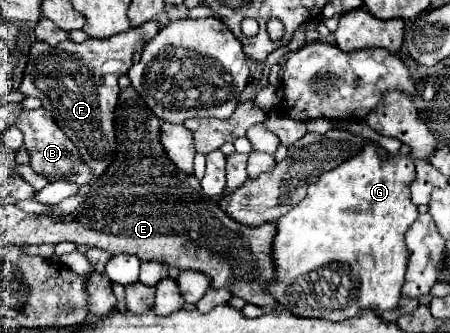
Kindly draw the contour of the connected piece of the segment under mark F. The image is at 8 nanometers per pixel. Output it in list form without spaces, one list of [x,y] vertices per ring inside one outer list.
[[[146,22],[140,28],[132,28],[104,40],[86,40],[82,44],[66,40],[60,46],[48,46],[48,42],[40,40],[30,44],[24,78],[18,90],[26,96],[40,98],[58,128],[68,132],[68,138],[76,142],[94,176],[100,176],[106,170],[116,152],[114,108],[120,92],[118,78],[128,72],[132,66],[132,54],[140,50],[144,42],[154,38],[158,28],[160,26],[156,22]]]

